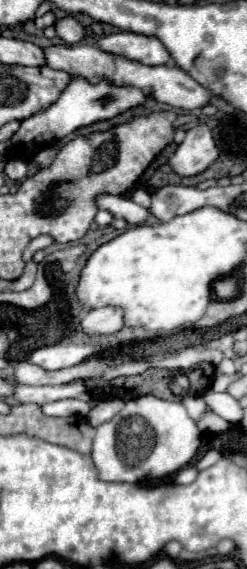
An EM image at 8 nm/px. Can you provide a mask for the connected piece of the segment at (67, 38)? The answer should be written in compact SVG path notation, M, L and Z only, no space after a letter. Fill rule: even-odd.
M64 16L60 20L56 20L54 24L56 34L66 42L66 44L76 44L80 40L84 40L84 28L72 18L72 16Z

